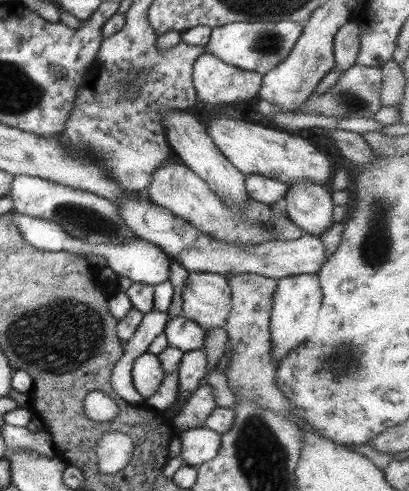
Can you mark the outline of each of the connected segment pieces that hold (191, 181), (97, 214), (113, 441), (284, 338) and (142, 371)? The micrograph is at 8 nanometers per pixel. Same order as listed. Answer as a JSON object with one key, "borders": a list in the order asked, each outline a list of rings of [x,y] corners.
{"borders":[[[[176,158],[164,162],[162,166],[159,165],[151,173],[151,181],[142,193],[153,203],[197,227],[201,233],[207,233],[219,241],[237,243],[237,245],[255,245],[271,240],[295,240],[304,234],[286,215],[273,214],[263,203],[250,199],[241,208],[229,208],[209,190],[204,180]]],[[[22,174],[13,175],[12,178],[11,191],[9,191],[8,196],[13,202],[13,212],[15,213],[51,221],[61,226],[67,235],[95,245],[123,245],[123,243],[129,243],[131,239],[137,237],[119,218],[116,202],[101,198],[95,193],[89,193],[80,188],[69,188],[39,177]]],[[[119,432],[103,433],[95,442],[97,471],[103,474],[119,472],[131,459],[132,441]]],[[[299,273],[298,275],[277,279],[275,292],[273,292],[271,298],[268,326],[271,357],[275,363],[282,360],[289,350],[293,350],[295,346],[301,344],[305,338],[313,334],[321,299],[320,284],[315,273]]],[[[149,352],[134,361],[131,370],[131,379],[135,391],[146,400],[152,397],[157,391],[161,380],[164,378],[164,371],[161,369],[160,362],[151,356]]]]}

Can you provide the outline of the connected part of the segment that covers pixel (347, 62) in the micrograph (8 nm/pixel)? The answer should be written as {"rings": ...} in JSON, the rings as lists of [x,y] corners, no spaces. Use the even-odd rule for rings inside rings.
{"rings":[[[350,19],[337,30],[332,38],[334,68],[337,68],[339,75],[355,65],[359,46],[359,30],[356,22]]]}

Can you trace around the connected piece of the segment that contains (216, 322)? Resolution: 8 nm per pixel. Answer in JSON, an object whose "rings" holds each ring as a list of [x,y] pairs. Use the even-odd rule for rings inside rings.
{"rings":[[[187,272],[185,286],[181,288],[182,315],[198,324],[204,334],[211,328],[223,327],[225,318],[231,310],[231,297],[229,297],[229,285],[224,276],[211,272]]]}

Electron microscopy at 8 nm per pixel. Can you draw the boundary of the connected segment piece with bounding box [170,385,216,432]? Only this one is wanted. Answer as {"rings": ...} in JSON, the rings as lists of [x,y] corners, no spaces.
{"rings":[[[200,385],[171,419],[170,426],[177,432],[203,427],[205,418],[215,408],[213,392],[206,385]]]}

